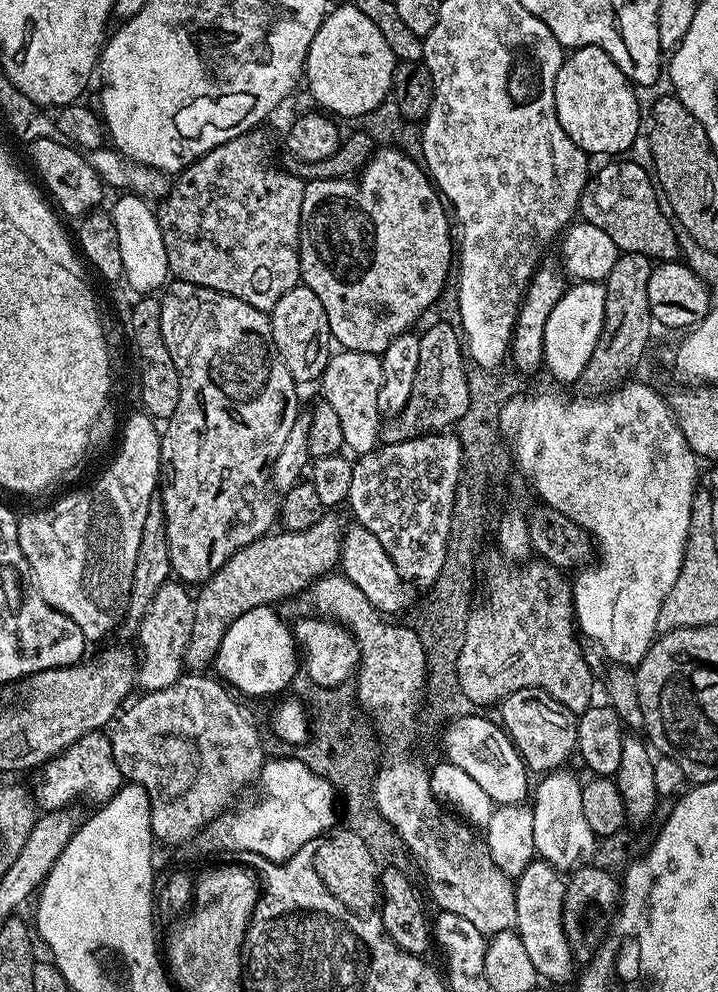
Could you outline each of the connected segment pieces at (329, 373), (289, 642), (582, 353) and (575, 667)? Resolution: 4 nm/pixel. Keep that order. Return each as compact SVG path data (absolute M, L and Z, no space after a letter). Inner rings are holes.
M336 350L329 355L322 377L322 399L334 406L334 414L338 414L338 423L342 426L344 448L349 453L356 452L357 457L374 451L381 443L382 417L378 410L378 390L382 390L383 381L380 356L347 350Z
M272 606L246 610L246 614L235 620L230 630L226 630L222 646L218 646L215 675L241 697L279 697L279 692L295 678L296 668L298 672L298 645L293 629L276 610Z
M585 280L573 283L565 291L558 306L550 310L550 318L546 321L544 331L543 367L552 371L554 379L561 380L564 384L572 384L583 377L590 362L590 354L594 354L594 346L598 346L605 318L606 290L603 283Z
M539 558L533 559L531 562L521 563L515 569L517 572L511 572L513 570L511 567L503 567L498 569L497 572L489 574L488 585L484 588L484 601L481 604L479 601L468 614L468 625L464 631L462 650L458 654L458 682L460 683L462 694L466 694L466 698L470 698L470 702L474 702L478 706L484 706L484 704L496 706L510 694L514 694L514 690L541 688L546 690L546 694L550 694L555 700L562 702L562 706L566 706L566 710L570 710L574 714L582 713L591 708L594 703L594 697L592 697L592 668L588 665L588 660L584 657L583 650L580 649L581 637L578 635L576 613L572 606L572 584L569 577L567 580L564 577L567 575L561 569L555 568L554 565Z

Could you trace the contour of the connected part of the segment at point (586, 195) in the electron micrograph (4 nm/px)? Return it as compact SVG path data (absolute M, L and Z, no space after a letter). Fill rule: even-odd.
M623 160L605 163L608 165L597 172L595 169L580 195L579 215L587 223L598 226L598 230L606 230L621 253L642 254L653 262L671 261L672 251L676 248L677 229L667 215L664 217L660 213L662 200L658 195L657 185L647 167L644 169L632 160Z

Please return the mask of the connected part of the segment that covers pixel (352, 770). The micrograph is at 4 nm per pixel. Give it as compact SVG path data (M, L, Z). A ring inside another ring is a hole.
M341 686L339 688L317 688L313 687L311 689L312 693L309 694L307 703L310 705L312 703L312 708L310 712L310 731L308 734L307 740L304 741L303 744L299 745L298 748L298 759L301 760L306 766L310 766L310 770L312 772L317 772L319 776L322 778L326 778L329 780L329 782L332 783L332 787L336 789L337 793L342 797L342 812L344 815L344 812L346 815L348 815L348 822L346 822L346 828L350 831L352 831L354 834L358 834L360 838L365 842L366 846L369 846L369 844L372 844L372 848L370 849L370 854L373 854L373 852L376 852L375 856L373 857L376 859L376 857L380 856L380 859L376 862L377 864L381 862L381 860L388 860L388 863L386 863L384 868L388 867L396 867L400 869L407 869L408 866L408 860L410 864L410 853L407 848L404 847L404 844L398 837L396 837L396 831L391 828L391 826L388 825L386 822L386 818L382 818L382 814L378 810L378 806L376 805L376 799L374 798L374 794L372 793L372 783L376 781L376 769L378 767L378 748L376 752L376 744L372 740L364 740L364 728L360 724L356 724L360 720L361 713L358 711L358 700L357 697L354 695L353 689L348 686Z

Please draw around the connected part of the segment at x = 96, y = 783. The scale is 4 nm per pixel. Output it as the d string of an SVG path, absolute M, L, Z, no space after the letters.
M97 730L79 736L69 748L52 757L39 769L40 784L31 785L30 795L41 813L57 812L79 796L89 796L95 802L110 799L120 789L122 777L114 762L112 737L107 731Z

